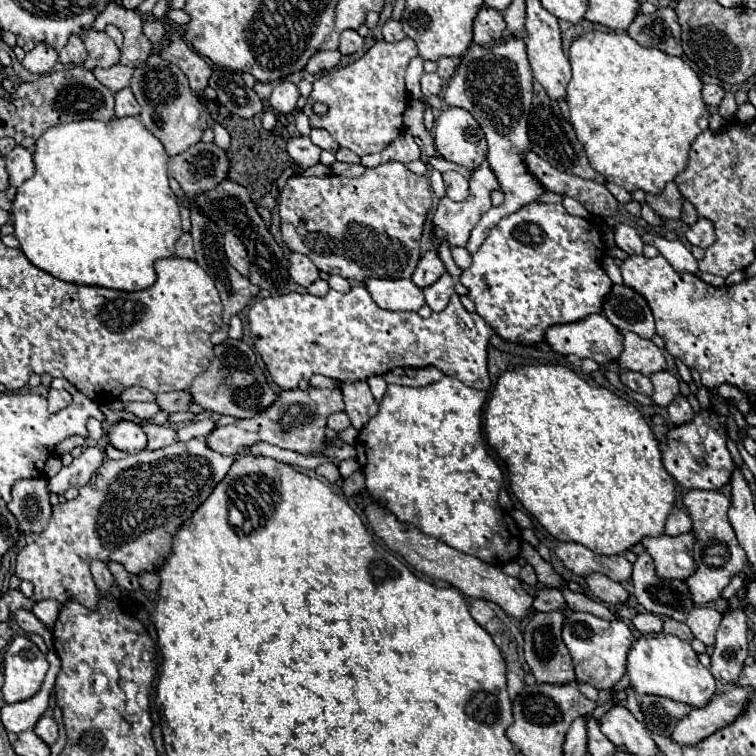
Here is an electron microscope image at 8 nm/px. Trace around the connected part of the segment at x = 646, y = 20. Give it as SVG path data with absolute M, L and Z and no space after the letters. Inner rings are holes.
M657 9L651 15L637 15L627 33L643 47L657 47L667 55L683 55L681 27L673 9Z

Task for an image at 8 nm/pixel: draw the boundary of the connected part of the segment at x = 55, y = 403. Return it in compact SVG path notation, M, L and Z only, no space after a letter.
M49 389L47 399L49 399L49 413L57 413L71 403L71 395L67 391L57 391L57 389Z

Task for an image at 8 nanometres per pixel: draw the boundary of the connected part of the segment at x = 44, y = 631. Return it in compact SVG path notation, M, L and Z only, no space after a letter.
M19 609L15 611L15 621L19 623L19 627L25 631L25 633L35 633L39 637L43 637L43 641L47 643L49 649L53 649L53 635L51 631L45 627L43 621L39 621L31 611L25 611L25 609Z

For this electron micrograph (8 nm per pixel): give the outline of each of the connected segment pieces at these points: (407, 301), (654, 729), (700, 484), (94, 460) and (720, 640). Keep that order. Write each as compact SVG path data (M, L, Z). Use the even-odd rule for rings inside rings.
M367 279L365 287L383 309L419 311L425 305L423 291L411 279Z
M643 695L641 697L641 711L645 717L645 725L651 733L669 737L679 719L691 713L691 707L685 703L671 701L667 697L657 695Z
M701 413L691 423L685 423L681 427L673 427L667 435L669 449L663 453L663 465L669 475L675 477L675 481L685 489L721 489L729 483L731 473L735 469L735 463L731 459L731 453L725 445L725 417L719 417L717 413ZM705 417L711 419L709 431L705 439L699 435L699 425L705 421Z
M97 447L83 449L81 457L73 459L73 463L69 467L63 467L55 477L49 479L49 483L47 483L49 493L65 495L65 491L69 487L77 487L79 489L79 487L87 485L105 459L107 459L105 451L101 451Z
M739 609L723 613L717 631L715 651L711 655L711 673L721 683L737 683L749 655L747 643L747 617Z

